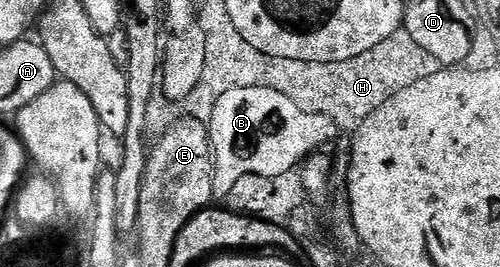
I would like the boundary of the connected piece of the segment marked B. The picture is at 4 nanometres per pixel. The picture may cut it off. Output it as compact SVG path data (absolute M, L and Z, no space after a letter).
M243 87L226 92L208 126L214 161L213 198L224 201L240 178L263 175L275 179L297 169L310 155L340 138L341 128L325 114L307 113L277 89Z

